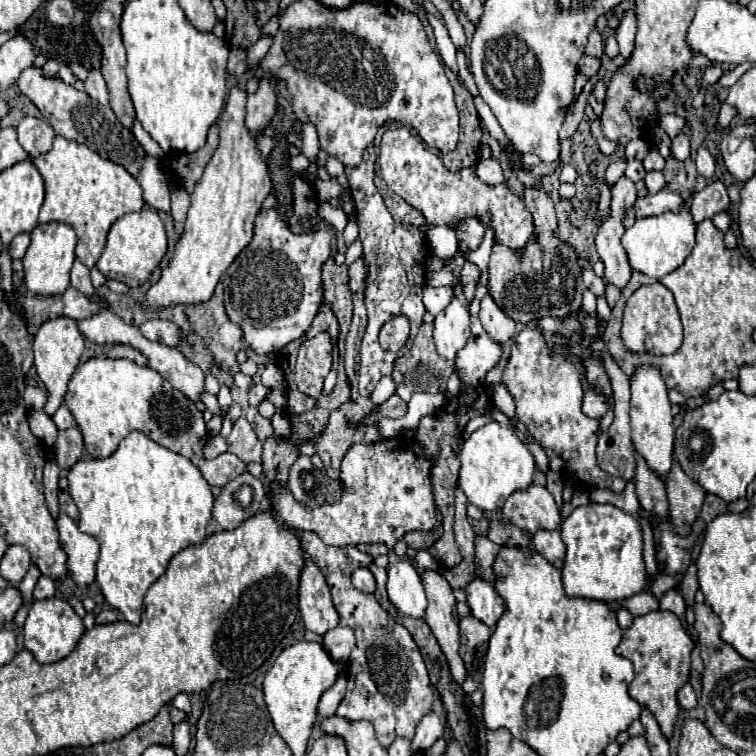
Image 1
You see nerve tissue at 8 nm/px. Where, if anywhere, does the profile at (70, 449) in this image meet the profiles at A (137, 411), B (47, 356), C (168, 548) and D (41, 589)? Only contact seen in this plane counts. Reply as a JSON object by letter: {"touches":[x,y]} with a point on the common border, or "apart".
{"A":{"touches":[82,437]},"B":"apart","C":{"touches":[76,462]},"D":"apart"}

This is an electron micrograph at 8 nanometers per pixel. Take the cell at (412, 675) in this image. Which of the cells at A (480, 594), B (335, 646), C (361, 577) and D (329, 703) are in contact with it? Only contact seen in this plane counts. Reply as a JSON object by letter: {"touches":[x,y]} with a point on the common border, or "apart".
{"A":"apart","B":{"touches":[354,637]},"C":{"touches":[352,582]},"D":{"touches":[339,703]}}

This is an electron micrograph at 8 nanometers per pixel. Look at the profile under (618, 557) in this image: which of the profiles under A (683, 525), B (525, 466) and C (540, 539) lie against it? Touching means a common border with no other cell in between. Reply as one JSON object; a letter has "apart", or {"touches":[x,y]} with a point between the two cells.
{"A":"apart","B":"apart","C":{"touches":[565,547]}}

